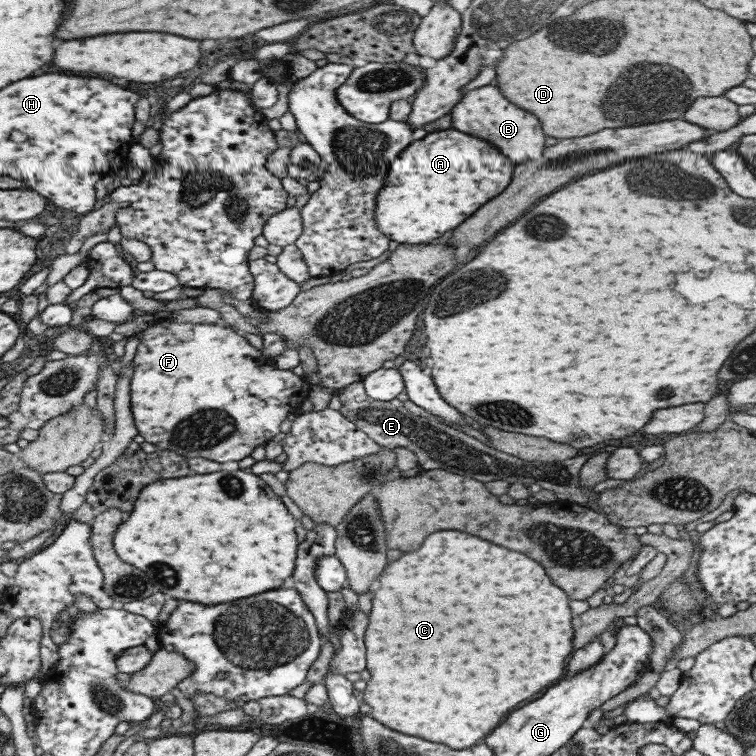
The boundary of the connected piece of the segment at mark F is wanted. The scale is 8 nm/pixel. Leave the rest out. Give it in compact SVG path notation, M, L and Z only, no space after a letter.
M170 318L165 321L160 320L156 324L151 322L140 337L132 365L133 372L131 372L129 380L129 406L139 436L142 436L145 442L155 444L158 450L172 451L185 458L187 456L189 458L199 457L212 462L224 463L240 461L249 457L255 448L261 446L261 444L264 445L272 436L280 432L279 424L285 420L289 412L294 412L296 406L301 401L305 401L308 396L309 384L307 382L299 376L295 376L291 370L277 369L271 359L261 356L258 350L247 344L246 340L235 332L235 328L231 328L220 321L214 324L175 323Z

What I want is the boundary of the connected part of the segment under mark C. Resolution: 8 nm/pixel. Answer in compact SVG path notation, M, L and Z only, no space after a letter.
M439 530L428 536L429 538L425 538L415 552L403 554L401 558L389 562L377 580L379 586L371 598L369 624L363 636L365 660L367 660L365 668L371 674L367 680L367 688L363 692L363 702L371 706L370 715L391 730L444 744L453 750L463 750L481 742L481 738L487 736L491 728L495 728L501 722L503 716L507 716L513 708L517 708L519 702L529 700L531 696L535 696L543 688L553 686L559 680L565 666L565 658L571 654L571 640L573 640L571 614L565 592L553 586L551 580L545 576L543 568L537 562L529 560L527 556L509 552L505 548L493 546L485 540L479 540L475 536L457 530Z

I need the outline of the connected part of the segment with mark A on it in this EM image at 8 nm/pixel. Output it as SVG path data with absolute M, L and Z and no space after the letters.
M453 129L427 133L422 139L412 140L395 159L389 160L385 186L377 191L375 226L385 238L401 245L423 246L439 238L443 232L461 224L489 198L499 194L511 180L511 164L493 146L469 134Z

